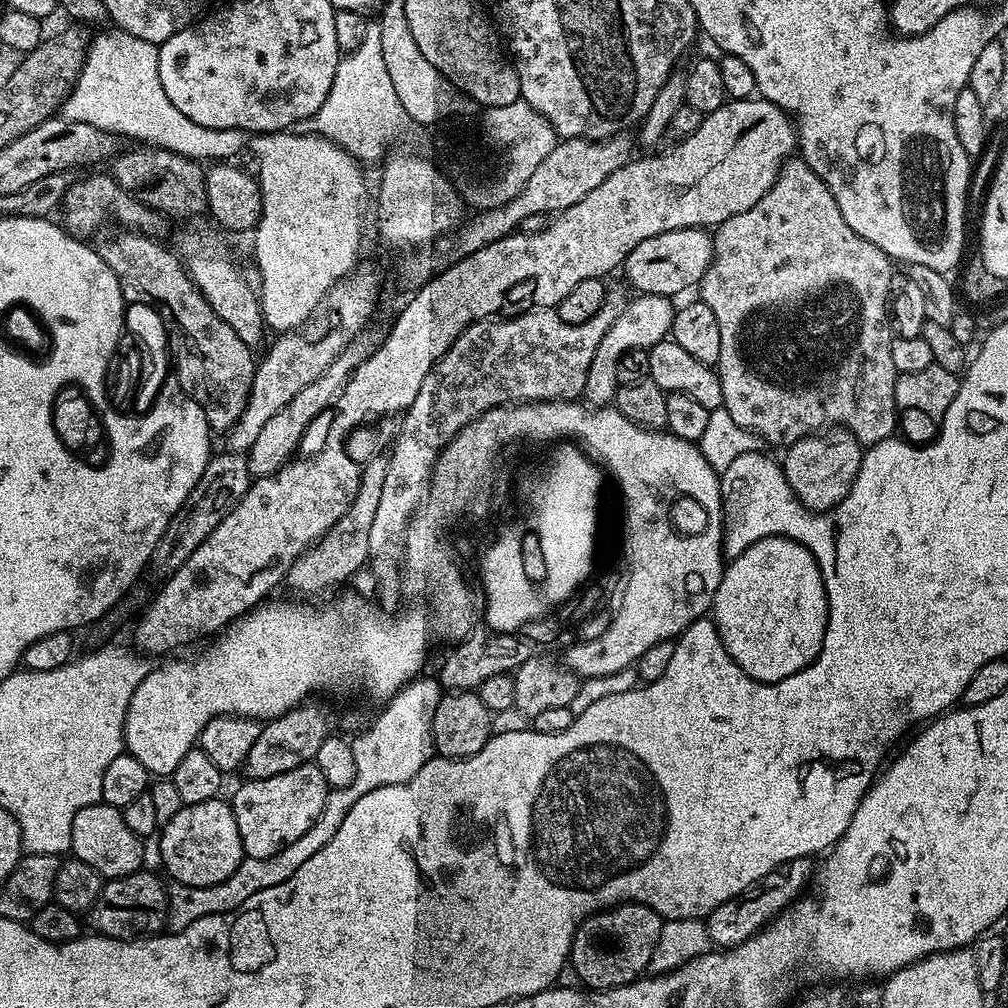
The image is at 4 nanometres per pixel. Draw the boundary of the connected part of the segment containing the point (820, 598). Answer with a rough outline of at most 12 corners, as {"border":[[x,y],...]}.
{"border":[[785,536],[725,565],[710,614],[748,677],[825,640],[817,560]]}

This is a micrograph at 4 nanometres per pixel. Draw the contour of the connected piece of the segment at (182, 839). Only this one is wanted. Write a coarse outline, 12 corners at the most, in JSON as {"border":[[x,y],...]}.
{"border":[[185,804],[158,832],[175,883],[226,882],[245,854],[232,805]]}

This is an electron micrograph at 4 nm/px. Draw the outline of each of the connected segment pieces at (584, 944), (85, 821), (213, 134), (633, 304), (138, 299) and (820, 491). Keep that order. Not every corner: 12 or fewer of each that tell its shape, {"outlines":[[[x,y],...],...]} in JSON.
{"outlines":[[[625,902],[587,916],[570,968],[588,990],[641,979],[661,916]],[[103,802],[71,813],[71,855],[101,877],[141,871],[145,841]],[[91,41],[63,119],[199,162],[241,128],[199,126],[166,98],[159,47]],[[636,294],[606,330],[583,399],[608,406],[618,358],[669,339],[667,296]],[[120,230],[98,251],[161,315],[213,433],[242,418],[257,357],[171,247]],[[829,427],[787,445],[790,490],[811,512],[850,494],[862,445]]]}

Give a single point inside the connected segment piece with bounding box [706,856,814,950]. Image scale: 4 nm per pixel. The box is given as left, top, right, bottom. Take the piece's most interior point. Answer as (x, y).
(739, 918)

